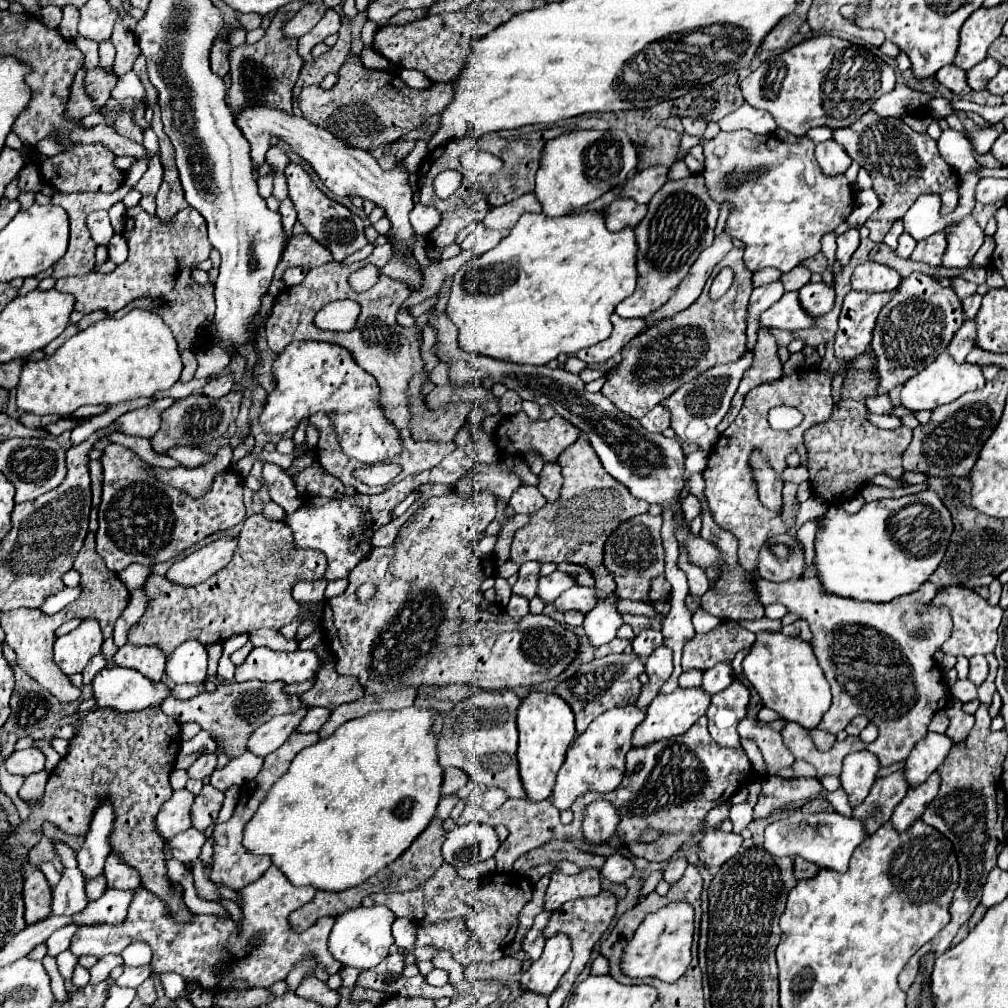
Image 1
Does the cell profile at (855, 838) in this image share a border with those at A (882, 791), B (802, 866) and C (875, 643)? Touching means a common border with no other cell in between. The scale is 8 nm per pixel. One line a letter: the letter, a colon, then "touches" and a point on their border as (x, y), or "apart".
A: touches (864, 821)
B: touches (808, 860)
C: apart

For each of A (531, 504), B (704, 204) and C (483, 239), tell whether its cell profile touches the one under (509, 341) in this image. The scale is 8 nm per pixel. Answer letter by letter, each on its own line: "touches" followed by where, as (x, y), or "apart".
A: apart
B: touches (636, 271)
C: touches (490, 249)

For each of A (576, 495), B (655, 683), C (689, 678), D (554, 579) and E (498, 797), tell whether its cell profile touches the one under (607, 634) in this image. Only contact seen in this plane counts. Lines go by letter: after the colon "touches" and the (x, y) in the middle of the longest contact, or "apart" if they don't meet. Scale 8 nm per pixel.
A: touches (607, 594)
B: apart
C: apart
D: apart
E: apart

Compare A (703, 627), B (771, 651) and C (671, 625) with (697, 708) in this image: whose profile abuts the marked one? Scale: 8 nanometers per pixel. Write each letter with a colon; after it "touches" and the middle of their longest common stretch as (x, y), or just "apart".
A: apart
B: apart
C: touches (670, 692)

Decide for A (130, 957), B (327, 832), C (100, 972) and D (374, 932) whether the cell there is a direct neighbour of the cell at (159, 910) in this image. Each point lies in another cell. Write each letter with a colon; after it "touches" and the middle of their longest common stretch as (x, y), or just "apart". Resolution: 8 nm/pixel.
A: touches (132, 944)
B: touches (291, 881)
C: touches (109, 954)
D: touches (328, 944)

